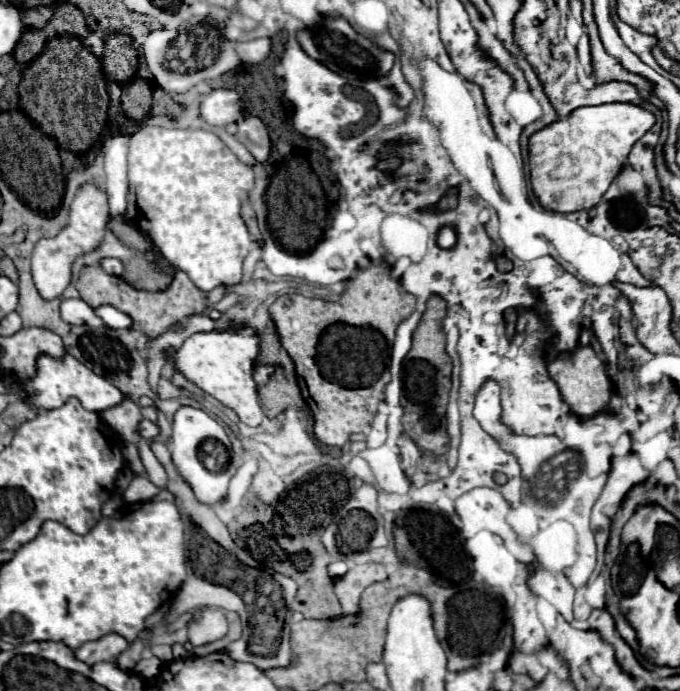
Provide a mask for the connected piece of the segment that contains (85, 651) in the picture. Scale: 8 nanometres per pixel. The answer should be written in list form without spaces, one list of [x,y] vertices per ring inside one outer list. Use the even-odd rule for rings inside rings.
[[[106,635],[98,641],[84,643],[80,649],[74,651],[74,655],[76,655],[76,659],[80,659],[86,665],[94,665],[100,661],[114,661],[126,647],[128,647],[128,643],[124,637]]]

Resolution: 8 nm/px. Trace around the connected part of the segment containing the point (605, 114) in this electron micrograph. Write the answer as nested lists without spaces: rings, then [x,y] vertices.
[[[608,103],[608,105],[594,105],[594,107],[578,107],[568,117],[558,119],[540,131],[532,133],[530,137],[530,175],[542,175],[548,171],[548,187],[532,187],[540,205],[548,211],[558,213],[578,213],[584,209],[592,209],[598,205],[610,183],[622,171],[632,145],[654,125],[654,115],[646,109],[632,105],[632,103]]]

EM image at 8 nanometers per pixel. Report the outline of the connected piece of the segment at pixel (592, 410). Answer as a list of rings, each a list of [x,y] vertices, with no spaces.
[[[578,347],[576,355],[572,359],[568,359],[568,361],[556,359],[548,365],[548,369],[550,369],[550,377],[554,377],[554,381],[558,381],[562,399],[568,403],[568,407],[572,409],[574,415],[588,419],[588,417],[602,413],[608,407],[608,401],[612,399],[612,387],[604,373],[604,363],[594,353],[592,347]]]

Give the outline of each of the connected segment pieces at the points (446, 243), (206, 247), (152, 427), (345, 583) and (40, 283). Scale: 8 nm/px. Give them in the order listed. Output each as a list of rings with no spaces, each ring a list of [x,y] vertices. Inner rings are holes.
[[[444,227],[444,229],[440,229],[440,235],[438,235],[438,245],[440,247],[452,247],[454,245],[454,241],[456,241],[456,235],[454,235],[454,229],[452,227]]]
[[[152,125],[142,127],[138,133],[132,135],[132,141],[130,141],[130,151],[128,151],[128,181],[130,181],[128,213],[126,213],[128,223],[138,227],[140,231],[148,233],[148,237],[160,249],[160,253],[176,269],[188,273],[198,289],[212,291],[218,285],[228,285],[230,287],[230,285],[236,285],[240,281],[240,277],[242,277],[242,261],[248,255],[250,247],[252,247],[250,233],[248,233],[248,229],[246,229],[246,225],[244,225],[244,221],[240,217],[240,195],[244,195],[248,189],[252,189],[252,185],[254,185],[254,173],[252,173],[252,169],[248,165],[242,165],[234,157],[234,153],[230,153],[230,149],[226,149],[226,145],[222,145],[222,141],[214,133],[210,133],[210,131],[190,131],[190,129],[164,129],[164,127],[152,127]]]
[[[142,419],[140,425],[138,425],[138,435],[140,435],[142,439],[154,439],[154,437],[158,435],[158,427],[156,427],[156,423]]]
[[[366,563],[366,565],[354,565],[344,577],[336,579],[334,591],[336,591],[336,597],[340,599],[342,613],[344,615],[356,613],[362,591],[376,581],[384,581],[386,577],[388,577],[388,573],[386,573],[384,565]]]
[[[82,185],[70,207],[68,225],[56,237],[40,239],[32,251],[32,279],[34,279],[34,287],[38,289],[42,299],[52,301],[62,295],[62,291],[70,285],[70,279],[72,279],[72,273],[70,273],[72,261],[78,255],[92,251],[102,241],[108,217],[110,217],[110,213],[108,213],[106,195],[92,185]]]

